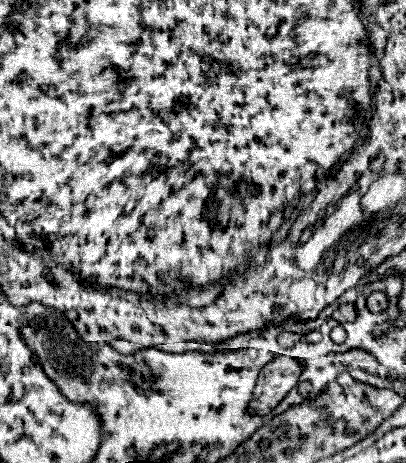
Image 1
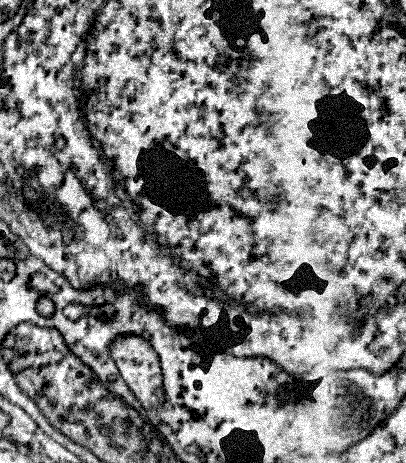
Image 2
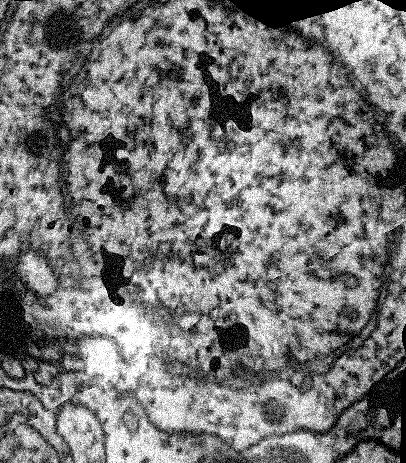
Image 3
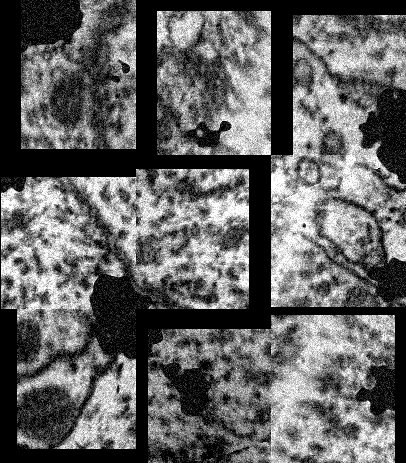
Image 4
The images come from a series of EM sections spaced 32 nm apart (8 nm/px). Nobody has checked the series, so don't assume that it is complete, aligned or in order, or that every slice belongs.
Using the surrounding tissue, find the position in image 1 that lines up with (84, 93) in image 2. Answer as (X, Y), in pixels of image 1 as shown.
(362, 108)

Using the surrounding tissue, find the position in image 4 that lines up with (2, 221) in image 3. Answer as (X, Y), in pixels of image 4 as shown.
(190, 24)

